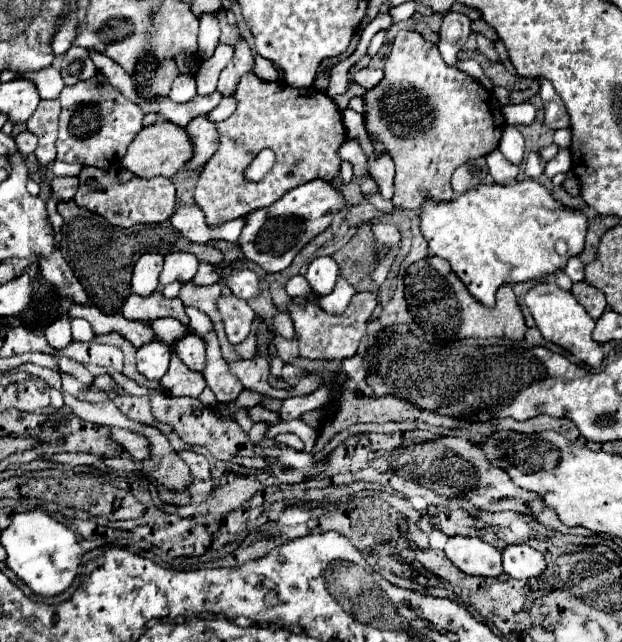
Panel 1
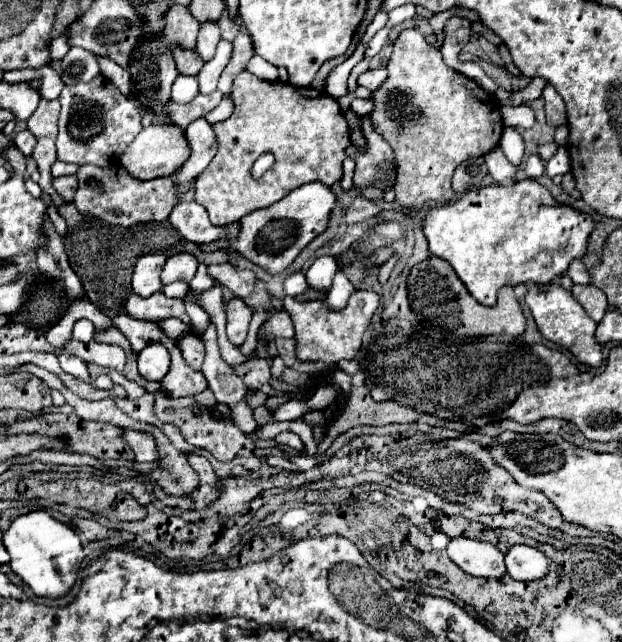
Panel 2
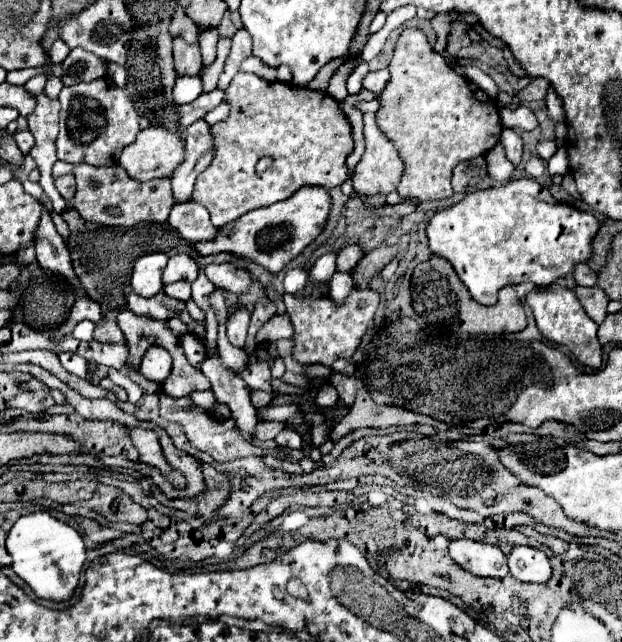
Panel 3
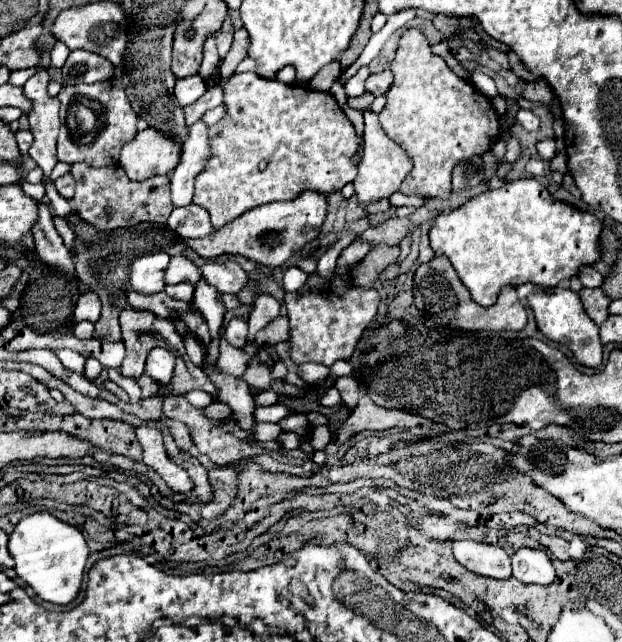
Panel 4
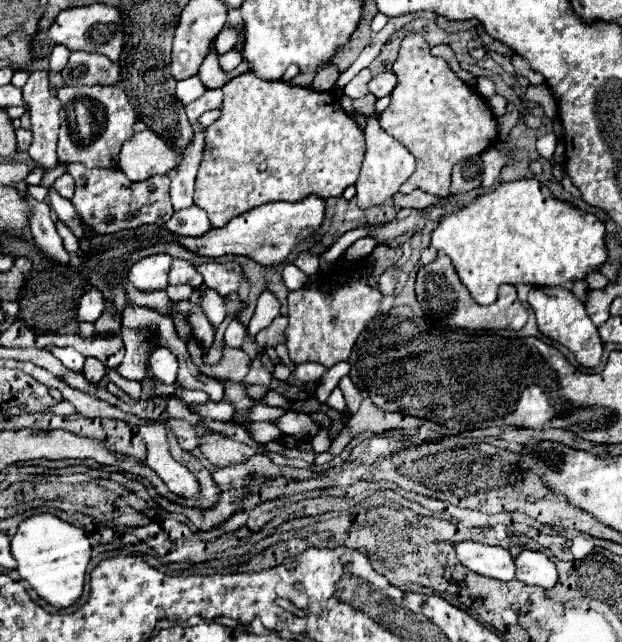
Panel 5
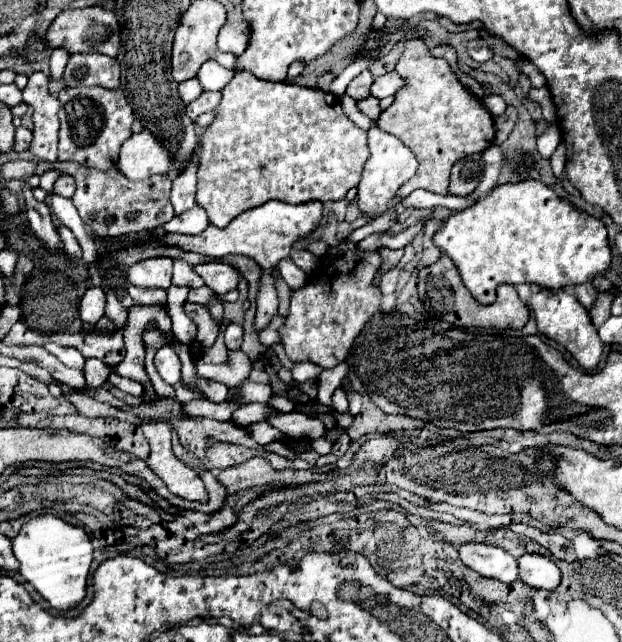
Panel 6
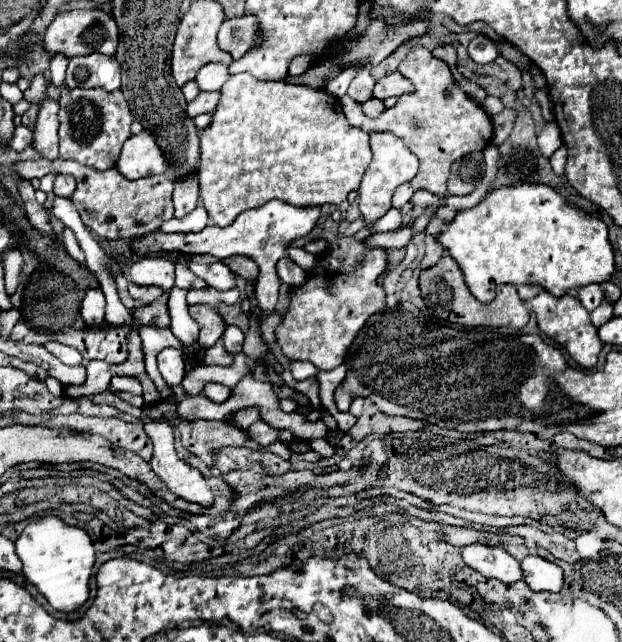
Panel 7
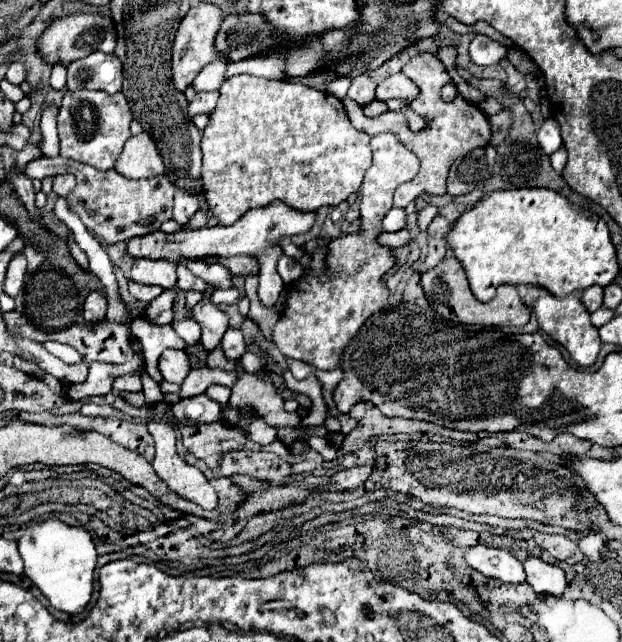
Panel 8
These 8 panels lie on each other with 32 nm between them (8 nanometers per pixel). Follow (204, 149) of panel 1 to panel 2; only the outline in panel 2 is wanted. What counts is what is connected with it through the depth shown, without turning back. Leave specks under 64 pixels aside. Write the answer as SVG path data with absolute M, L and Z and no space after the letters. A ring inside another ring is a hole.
M204 118L194 120L184 130L184 134L188 140L190 156L182 164L182 168L174 174L174 188L176 188L178 198L182 198L190 190L190 184L196 180L200 172L208 168L208 164L212 162L216 154L216 136L212 132L212 126Z

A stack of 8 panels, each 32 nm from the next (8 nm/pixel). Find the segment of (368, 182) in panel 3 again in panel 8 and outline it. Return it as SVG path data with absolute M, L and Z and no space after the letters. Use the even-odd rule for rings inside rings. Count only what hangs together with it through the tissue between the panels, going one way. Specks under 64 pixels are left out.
M394 134L372 136L370 146L374 160L360 190L360 230L346 238L334 238L328 246L310 252L310 266L304 268L304 276L298 282L288 286L286 306L272 330L272 344L284 356L308 362L320 370L334 370L360 326L388 304L390 290L382 278L396 264L396 256L390 246L378 242L378 236L384 232L382 218L392 208L394 190L412 180L420 168L418 158Z

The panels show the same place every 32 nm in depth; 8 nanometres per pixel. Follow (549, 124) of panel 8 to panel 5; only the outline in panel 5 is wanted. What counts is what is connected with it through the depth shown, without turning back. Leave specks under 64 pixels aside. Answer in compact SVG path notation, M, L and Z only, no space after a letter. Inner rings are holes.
M550 132L550 134L540 136L536 146L538 146L540 156L542 156L542 158L546 158L546 160L550 160L550 158L552 158L552 154L554 154L554 150L556 150L556 144L558 144L558 136L556 136L556 132Z

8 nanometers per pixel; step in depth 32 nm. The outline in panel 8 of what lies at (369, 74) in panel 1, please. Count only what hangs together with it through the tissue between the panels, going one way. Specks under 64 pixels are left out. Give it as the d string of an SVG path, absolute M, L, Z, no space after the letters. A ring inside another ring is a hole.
M402 72L386 78L376 88L376 98L382 100L382 102L388 102L390 98L398 98L398 100L404 100L404 102L412 102L418 94L420 94L418 86L408 76L404 76Z

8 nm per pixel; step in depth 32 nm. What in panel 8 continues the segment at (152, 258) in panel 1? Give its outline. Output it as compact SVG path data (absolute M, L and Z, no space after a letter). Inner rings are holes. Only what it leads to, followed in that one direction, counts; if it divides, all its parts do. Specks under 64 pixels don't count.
M140 258L134 262L130 280L140 284L154 284L162 288L172 288L176 284L176 264L166 260Z

